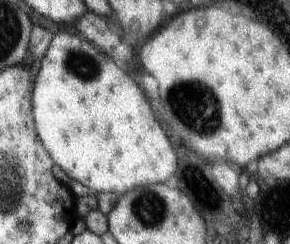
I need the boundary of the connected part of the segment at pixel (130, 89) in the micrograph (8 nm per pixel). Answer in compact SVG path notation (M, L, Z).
M66 32L53 33L53 39L41 59L38 84L34 89L34 117L38 137L58 165L71 179L88 187L93 194L117 193L119 196L131 189L165 183L177 173L177 153L166 133L153 117L153 111L135 85L135 81L121 71L111 56L96 45Z

